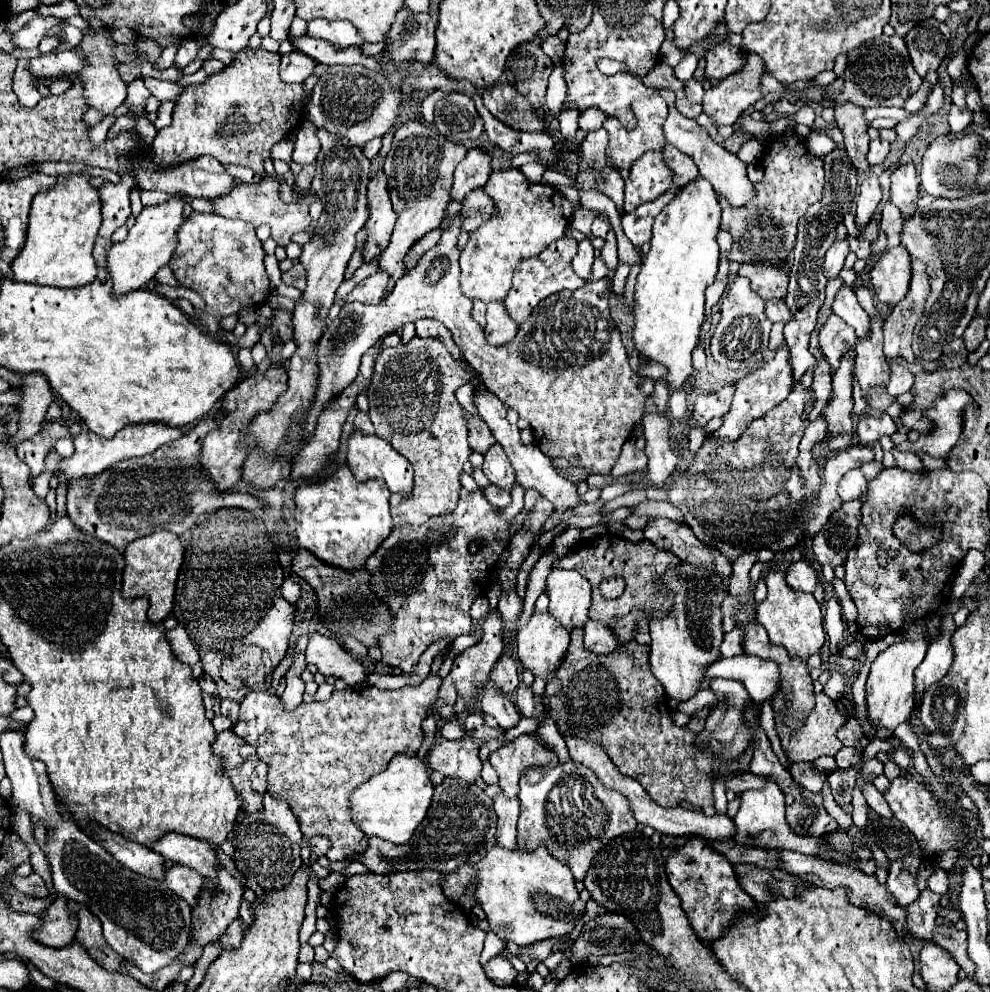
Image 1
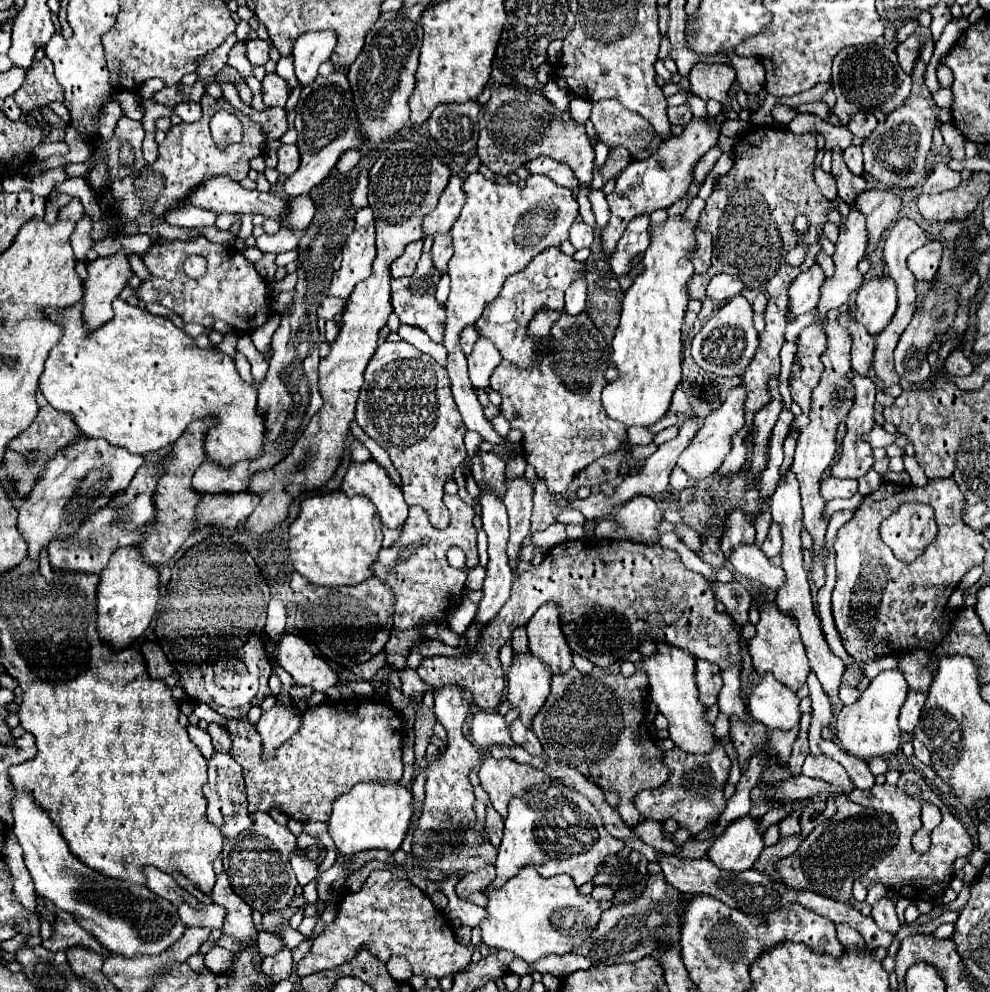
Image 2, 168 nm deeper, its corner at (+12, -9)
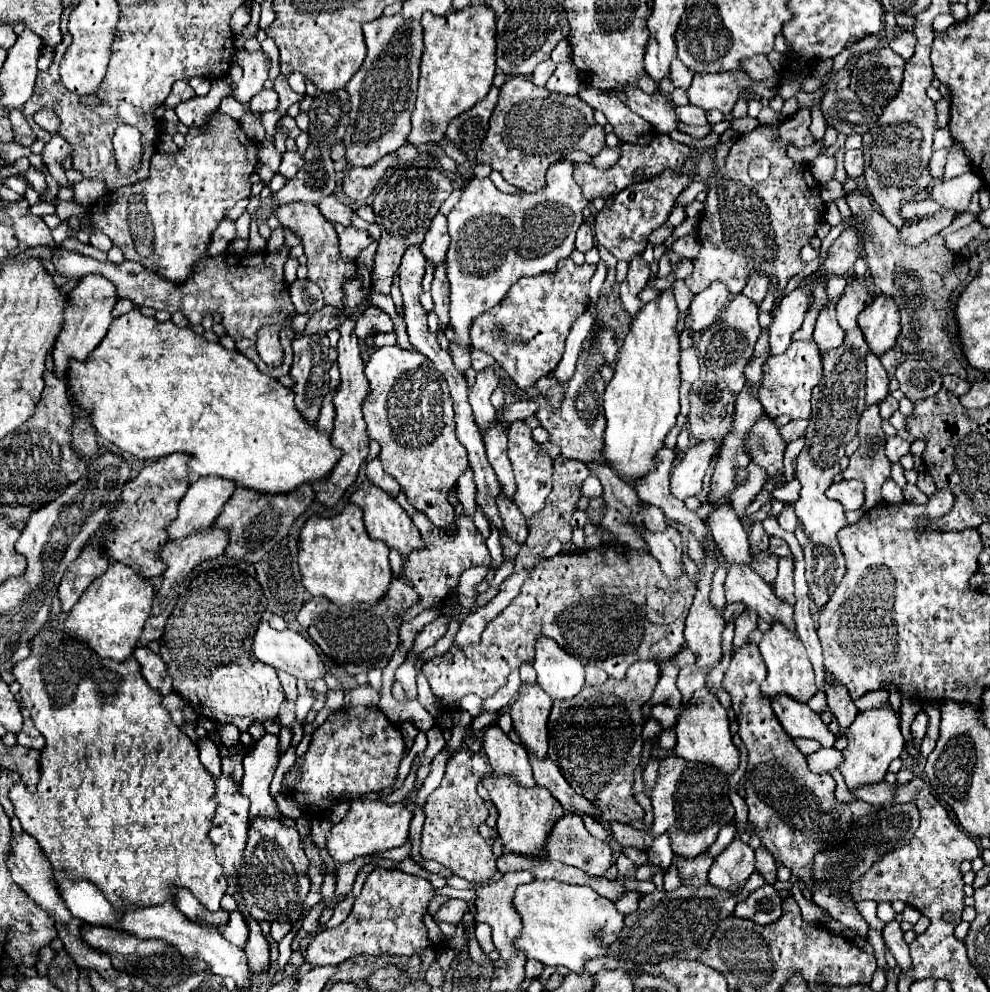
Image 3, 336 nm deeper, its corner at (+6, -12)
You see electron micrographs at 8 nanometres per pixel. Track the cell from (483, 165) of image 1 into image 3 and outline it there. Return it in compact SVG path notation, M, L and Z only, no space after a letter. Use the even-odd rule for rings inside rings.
M444 214L434 216L430 228L426 230L426 238L420 244L424 256L428 260L432 260L434 264L442 262L446 258L446 248L450 244L450 236L448 236L448 222Z

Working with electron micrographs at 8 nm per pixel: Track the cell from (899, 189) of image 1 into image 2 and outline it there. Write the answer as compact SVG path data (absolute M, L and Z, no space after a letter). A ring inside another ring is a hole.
M872 189L860 195L860 201L856 201L856 209L866 217L866 231L868 231L866 255L876 251L886 227L898 219L900 207L902 199L892 191Z

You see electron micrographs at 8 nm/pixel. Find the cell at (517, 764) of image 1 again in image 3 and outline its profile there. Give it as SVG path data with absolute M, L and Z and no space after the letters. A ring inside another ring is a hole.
M486 774L482 784L488 790L490 800L498 808L498 834L502 838L504 848L508 848L510 852L516 852L516 854L526 854L526 856L542 852L544 840L546 840L550 828L564 814L564 808L550 794L550 790L542 788L542 786L522 788L512 776L494 776L494 774Z

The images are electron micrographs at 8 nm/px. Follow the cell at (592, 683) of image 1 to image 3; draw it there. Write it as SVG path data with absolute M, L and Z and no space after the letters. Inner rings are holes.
M638 660L628 668L624 680L608 678L598 688L590 688L586 684L578 696L574 696L572 700L556 702L550 712L548 758L554 760L554 764L558 764L560 772L564 774L564 778L572 784L572 788L578 794L582 794L590 802L596 802L602 808L602 812L604 812L602 820L606 818L606 820L616 820L622 824L632 824L634 820L644 818L642 806L634 800L632 786L634 786L634 774L642 762L642 746L644 746L642 704L650 700L658 678L660 678L660 668L654 660Z

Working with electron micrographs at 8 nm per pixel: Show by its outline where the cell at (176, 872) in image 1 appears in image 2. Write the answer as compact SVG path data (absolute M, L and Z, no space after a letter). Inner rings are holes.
M184 903L178 907L178 915L190 927L208 927L210 931L214 931L222 929L226 909L222 905L202 905L200 909L192 909Z

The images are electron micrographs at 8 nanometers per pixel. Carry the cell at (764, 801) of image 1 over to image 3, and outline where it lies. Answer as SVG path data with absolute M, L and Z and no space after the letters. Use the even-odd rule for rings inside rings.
M734 838L734 842L714 860L708 872L708 882L716 888L736 892L754 870L754 850L742 838Z

